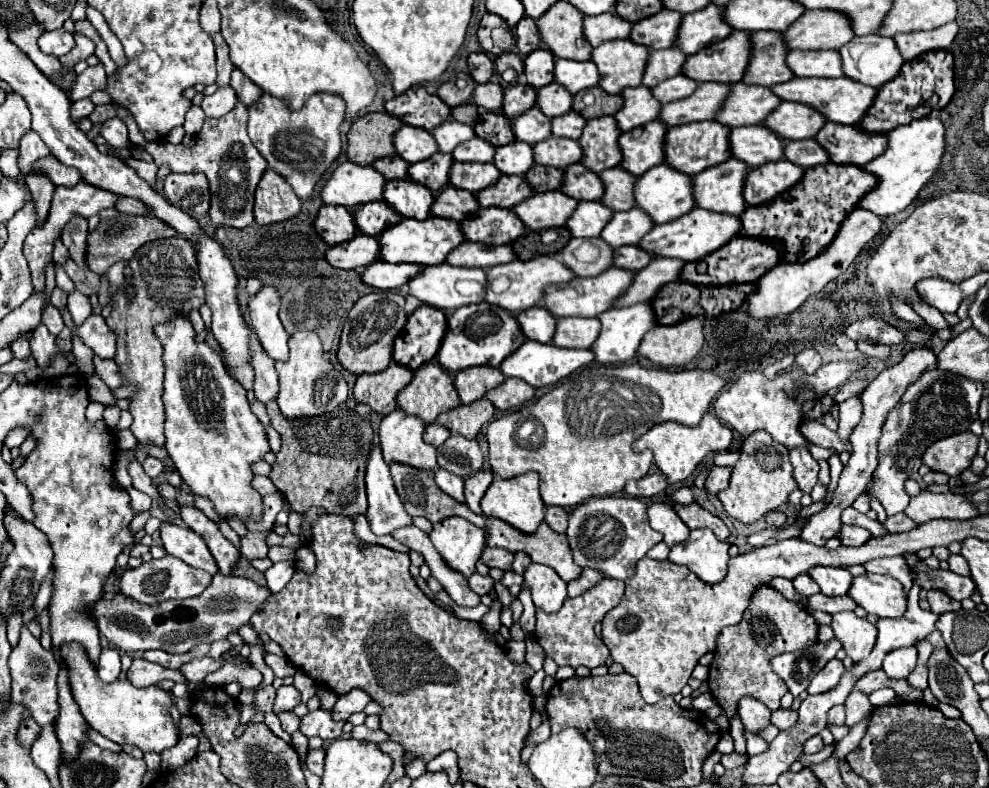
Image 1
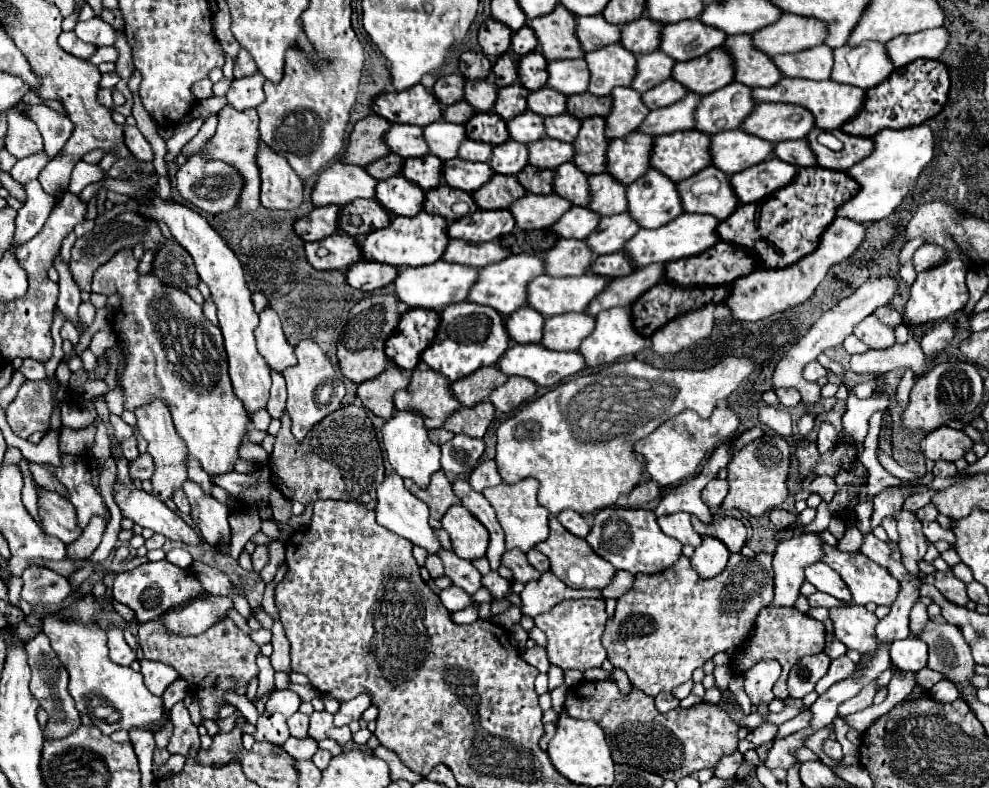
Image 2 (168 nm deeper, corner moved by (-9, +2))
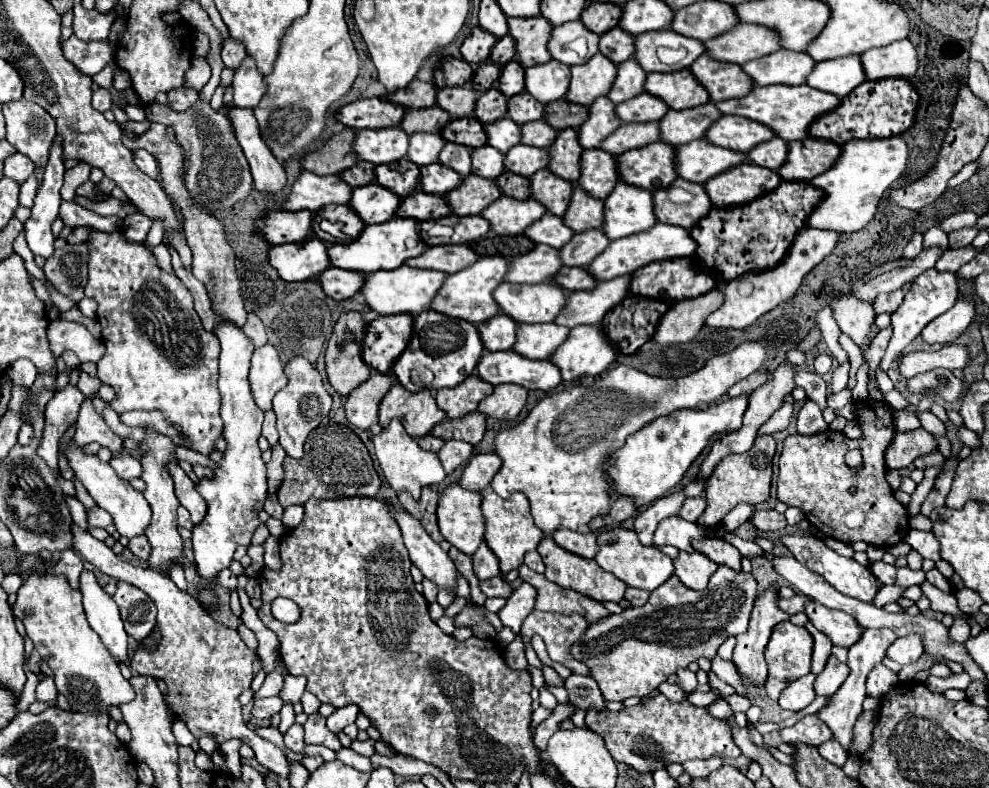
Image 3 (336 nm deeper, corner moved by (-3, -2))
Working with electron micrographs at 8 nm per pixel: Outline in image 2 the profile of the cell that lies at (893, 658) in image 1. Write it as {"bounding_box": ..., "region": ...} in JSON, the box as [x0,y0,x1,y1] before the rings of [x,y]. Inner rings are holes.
{"bounding_box":[891,637,927,671],"region":[[[913,637],[893,641],[891,661],[899,671],[919,671],[927,665],[927,643]]]}

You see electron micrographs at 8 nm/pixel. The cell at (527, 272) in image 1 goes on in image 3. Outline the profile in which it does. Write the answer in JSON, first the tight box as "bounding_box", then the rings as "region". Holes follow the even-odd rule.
{"bounding_box":[431,255,507,323],"region":[[[499,255],[479,257],[473,265],[445,277],[443,287],[437,291],[437,295],[431,301],[431,309],[437,313],[443,313],[447,317],[465,319],[465,321],[473,321],[473,323],[487,321],[489,317],[495,317],[499,313],[499,307],[495,305],[491,291],[495,289],[495,285],[503,283],[505,273],[507,273],[507,261],[503,257],[499,257]]]}

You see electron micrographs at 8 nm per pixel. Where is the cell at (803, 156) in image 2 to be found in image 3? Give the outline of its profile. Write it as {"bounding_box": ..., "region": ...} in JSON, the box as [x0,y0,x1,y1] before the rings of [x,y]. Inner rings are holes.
{"bounding_box":[747,137,787,171],"region":[[[773,137],[773,139],[757,145],[755,149],[751,149],[747,153],[747,157],[755,165],[761,165],[761,167],[777,171],[783,165],[785,157],[787,157],[787,143],[779,141],[779,137]]]}

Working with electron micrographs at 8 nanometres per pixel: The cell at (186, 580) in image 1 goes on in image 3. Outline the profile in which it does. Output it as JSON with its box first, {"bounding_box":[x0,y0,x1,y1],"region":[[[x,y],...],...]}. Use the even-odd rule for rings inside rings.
{"bounding_box":[113,581,155,641],"region":[[[119,581],[119,587],[113,595],[115,603],[119,605],[121,619],[125,623],[125,631],[135,639],[143,641],[155,627],[155,603],[147,593],[137,589],[135,585]]]}

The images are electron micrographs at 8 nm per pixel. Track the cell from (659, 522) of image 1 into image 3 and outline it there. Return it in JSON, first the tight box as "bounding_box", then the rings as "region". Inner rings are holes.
{"bounding_box":[655,517,705,553],"region":[[[669,517],[667,521],[663,521],[659,525],[659,529],[655,531],[655,545],[673,545],[681,551],[691,553],[691,541],[693,539],[705,539],[705,533],[689,521],[683,521],[681,517]]]}

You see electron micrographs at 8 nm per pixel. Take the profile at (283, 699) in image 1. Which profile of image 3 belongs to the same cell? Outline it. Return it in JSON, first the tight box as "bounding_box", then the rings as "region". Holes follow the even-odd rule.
{"bounding_box":[253,697,283,719],"region":[[[267,697],[267,699],[255,699],[253,705],[253,717],[257,719],[267,719],[273,717],[275,713],[279,713],[279,709],[283,707],[283,701],[279,697]]]}

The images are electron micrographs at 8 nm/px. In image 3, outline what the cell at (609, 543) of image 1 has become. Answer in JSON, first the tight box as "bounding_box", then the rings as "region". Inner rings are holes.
{"bounding_box":[595,527,673,591],"region":[[[623,527],[601,529],[597,533],[597,541],[599,541],[599,557],[595,557],[595,561],[605,571],[609,571],[617,579],[625,581],[629,587],[653,591],[673,575],[673,561],[667,555],[663,555],[657,547],[639,545],[635,531],[629,531],[629,529],[623,529]]]}

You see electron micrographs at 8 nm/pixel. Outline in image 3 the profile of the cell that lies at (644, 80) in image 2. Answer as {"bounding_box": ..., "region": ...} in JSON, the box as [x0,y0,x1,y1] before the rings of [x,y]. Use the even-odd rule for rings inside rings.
{"bounding_box":[607,59,645,103],"region":[[[627,59],[621,65],[617,65],[617,77],[611,85],[611,91],[607,93],[607,97],[613,103],[623,103],[627,99],[637,97],[639,93],[643,93],[643,81],[645,81],[645,73],[639,69],[639,65],[635,65],[635,59]]]}

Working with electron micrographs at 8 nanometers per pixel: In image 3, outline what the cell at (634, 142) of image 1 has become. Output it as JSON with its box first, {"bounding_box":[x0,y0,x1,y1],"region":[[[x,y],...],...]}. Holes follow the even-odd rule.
{"bounding_box":[575,149,619,199],"region":[[[601,149],[581,153],[581,177],[575,185],[579,185],[587,195],[603,199],[611,193],[617,181],[619,173],[615,173],[615,157]]]}

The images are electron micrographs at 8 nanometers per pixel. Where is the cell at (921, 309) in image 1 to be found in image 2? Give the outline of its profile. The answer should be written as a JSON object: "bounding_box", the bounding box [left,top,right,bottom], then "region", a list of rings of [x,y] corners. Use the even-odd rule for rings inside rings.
{"bounding_box":[899,263,917,289],"region":[[[907,263],[905,267],[901,267],[901,271],[899,271],[899,277],[901,277],[901,283],[903,283],[907,289],[911,289],[911,283],[913,283],[913,279],[917,279],[917,271],[915,271],[915,267],[913,267],[911,263]]]}

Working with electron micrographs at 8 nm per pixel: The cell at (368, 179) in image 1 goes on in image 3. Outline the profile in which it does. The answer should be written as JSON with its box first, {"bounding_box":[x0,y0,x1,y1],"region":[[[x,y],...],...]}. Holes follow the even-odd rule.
{"bounding_box":[281,171,353,213],"region":[[[301,171],[301,175],[291,185],[289,197],[281,203],[281,207],[287,211],[307,209],[315,213],[329,203],[347,203],[351,199],[351,191],[353,189],[349,185],[343,185],[337,175],[321,177],[309,171]]]}

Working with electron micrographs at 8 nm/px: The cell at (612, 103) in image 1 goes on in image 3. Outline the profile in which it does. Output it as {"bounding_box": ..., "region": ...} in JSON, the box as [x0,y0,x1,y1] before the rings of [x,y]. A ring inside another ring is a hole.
{"bounding_box":[545,99,587,131],"region":[[[565,99],[553,101],[545,105],[545,123],[551,125],[553,129],[561,131],[561,129],[579,129],[579,125],[587,119],[587,107],[583,105],[571,105]]]}

